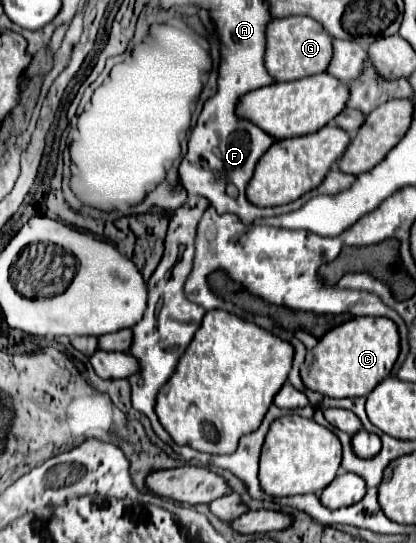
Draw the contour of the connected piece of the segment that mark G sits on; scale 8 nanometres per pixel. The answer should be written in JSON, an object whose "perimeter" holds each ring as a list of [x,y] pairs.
{"perimeter":[[[289,16],[275,18],[267,28],[267,52],[265,66],[275,80],[301,80],[307,76],[315,76],[327,70],[329,60],[333,56],[333,38],[317,20],[309,16]]]}

